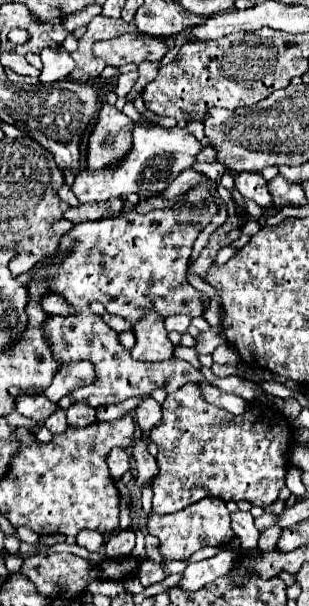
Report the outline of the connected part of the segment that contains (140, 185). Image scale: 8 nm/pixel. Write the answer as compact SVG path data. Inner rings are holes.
M126 102L122 112L136 122L134 146L130 150L130 154L114 168L98 170L98 172L88 172L88 170L78 172L78 176L72 184L72 192L76 194L76 198L80 202L100 202L100 200L110 200L114 196L124 198L132 192L162 192L182 170L192 168L192 164L196 162L196 156L202 150L202 144L186 128L180 128L180 126L162 128L156 124L148 124L148 120L136 112L132 102ZM156 158L166 158L168 170L158 166Z

